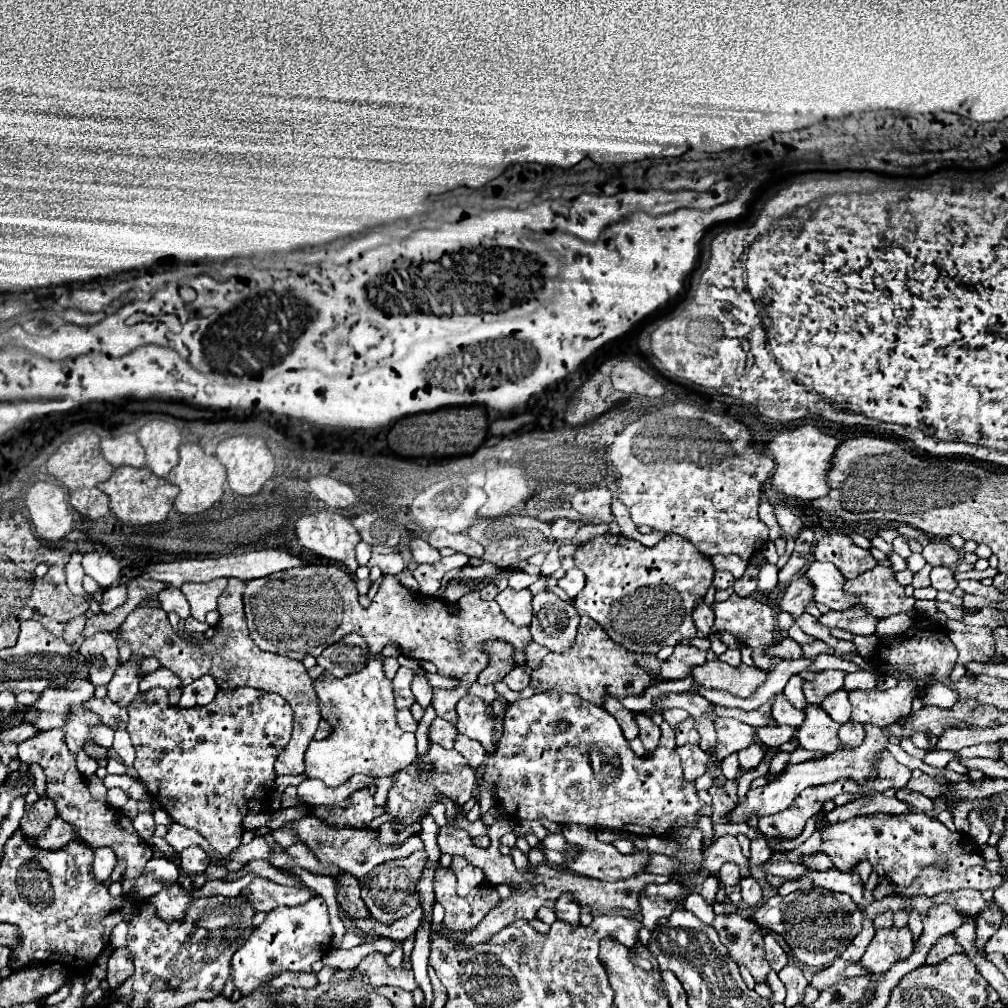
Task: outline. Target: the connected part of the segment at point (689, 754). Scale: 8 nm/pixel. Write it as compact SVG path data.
M686 745L676 749L682 759L684 778L687 781L694 781L704 773L708 765L708 755L698 745Z

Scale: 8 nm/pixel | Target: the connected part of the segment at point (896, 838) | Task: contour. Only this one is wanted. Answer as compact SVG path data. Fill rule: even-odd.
M876 813L870 817L856 817L852 821L830 825L822 839L822 853L830 855L836 869L842 873L850 871L860 861L882 865L886 879L894 889L894 897L912 899L918 893L934 897L942 891L958 891L964 887L986 891L998 889L1004 883L1002 873L990 873L984 869L984 857L964 833L952 833L938 819L926 813Z

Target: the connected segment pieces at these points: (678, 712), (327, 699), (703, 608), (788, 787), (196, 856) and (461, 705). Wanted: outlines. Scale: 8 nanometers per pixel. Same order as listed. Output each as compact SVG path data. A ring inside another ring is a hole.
M670 709L670 711L664 711L664 721L668 721L672 727L680 725L684 719L688 719L688 713L684 713L682 709Z
M370 657L360 673L336 679L324 673L322 679L314 681L320 697L322 717L332 725L334 731L346 731L346 751L332 751L328 759L308 759L306 777L322 779L328 787L346 783L352 775L364 773L370 777L386 777L408 767L416 759L416 737L406 733L396 723L396 705L392 681L384 675L384 663L380 657Z
M701 600L692 616L698 631L701 631L705 637L709 637L715 618L713 610L705 604L704 600Z
M866 725L866 739L860 747L856 749L840 749L836 753L824 755L820 759L810 759L798 765L790 765L786 767L784 775L778 781L772 781L764 787L756 787L750 789L748 795L728 813L728 823L748 823L752 815L764 817L770 813L782 813L784 809L788 809L788 805L792 805L794 797L798 793L802 793L806 787L814 787L814 785L824 785L824 783L834 783L840 779L848 779L848 781L856 781L858 785L862 785L864 781L874 781L876 779L876 765L878 765L878 757L872 757L872 747L886 747L888 739L882 735L882 729L876 729L872 725Z
M192 845L188 849L184 849L180 853L180 865L182 865L182 871L188 873L190 877L196 875L196 873L204 873L206 867L210 863L210 857L204 849L200 849L198 845Z
M466 695L464 699L458 701L456 711L458 711L458 725L456 729L464 733L470 739L476 739L482 743L486 753L492 753L496 749L494 735L496 735L496 723L500 715L504 713L506 699L502 695L496 697L494 703L486 705L480 697L476 695Z

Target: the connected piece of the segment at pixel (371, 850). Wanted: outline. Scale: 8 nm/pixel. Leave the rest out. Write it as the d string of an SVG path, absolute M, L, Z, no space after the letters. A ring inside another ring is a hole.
M314 815L302 821L294 821L292 823L294 831L300 835L300 839L316 853L316 857L322 861L323 866L333 864L341 871L352 873L356 879L360 879L362 875L368 875L376 865L388 861L388 859L398 859L398 857L408 857L412 851L424 851L424 841L420 839L418 833L410 835L404 843L400 845L390 845L390 843L382 843L380 841L380 831L378 829L342 829L342 831L332 831L328 829L320 819L316 819Z

